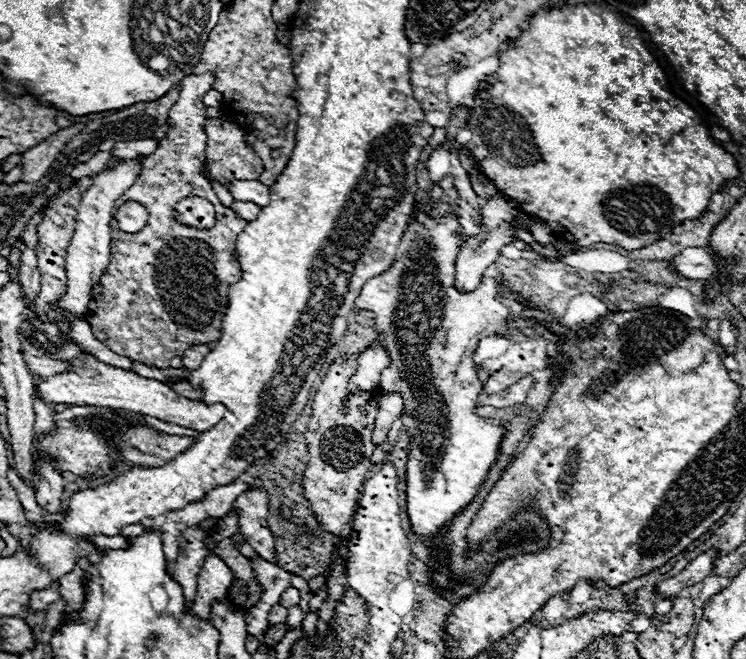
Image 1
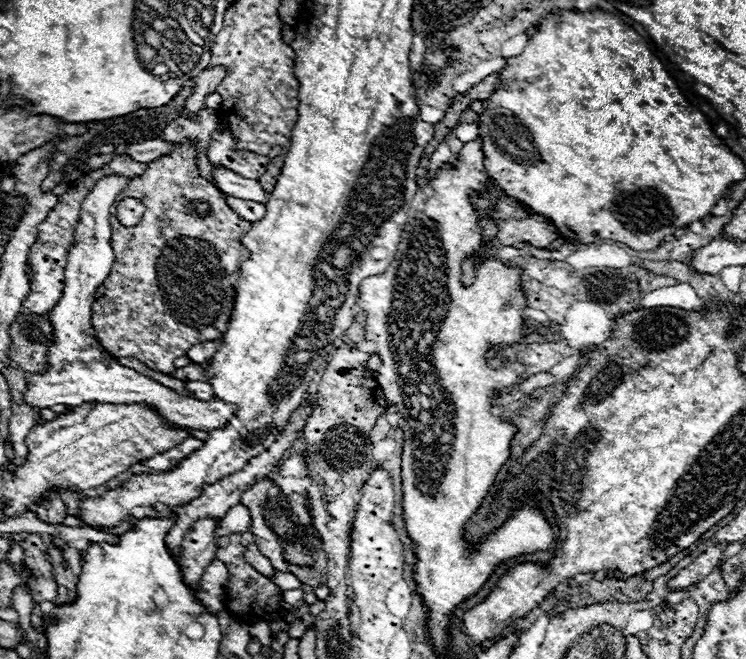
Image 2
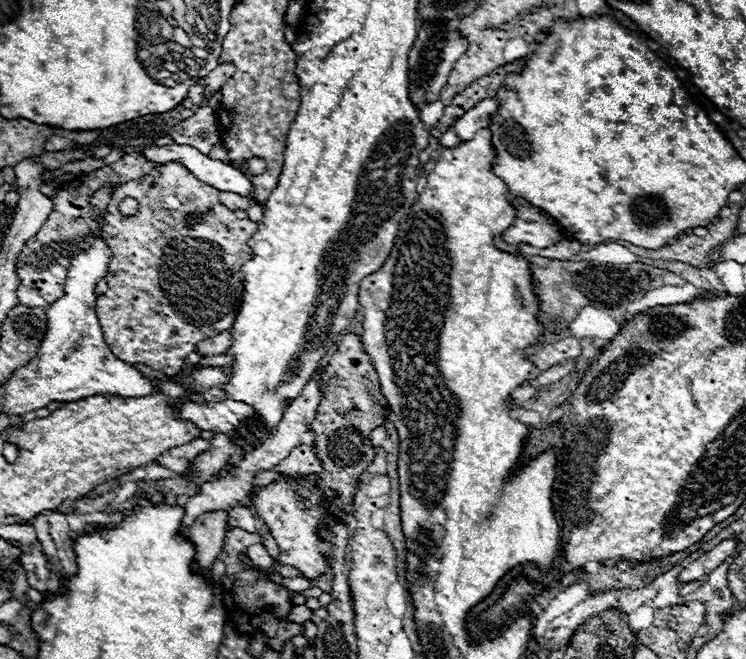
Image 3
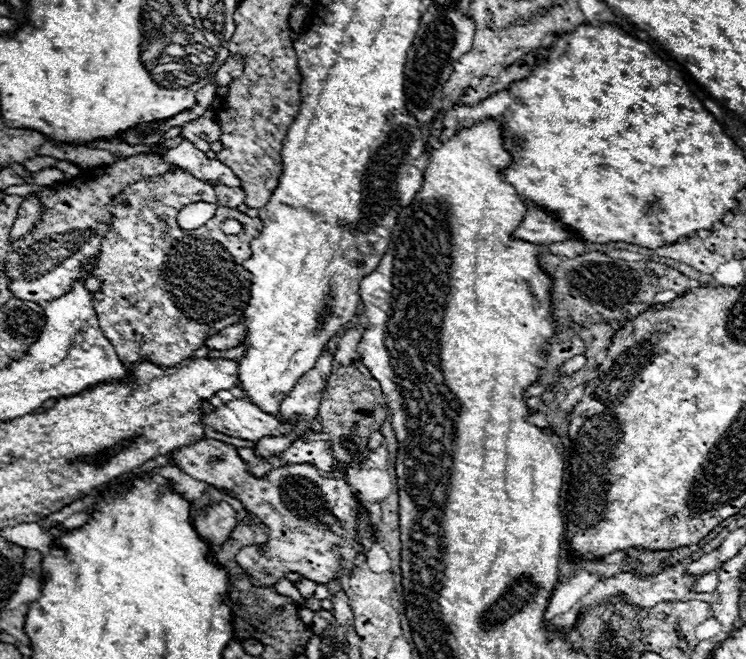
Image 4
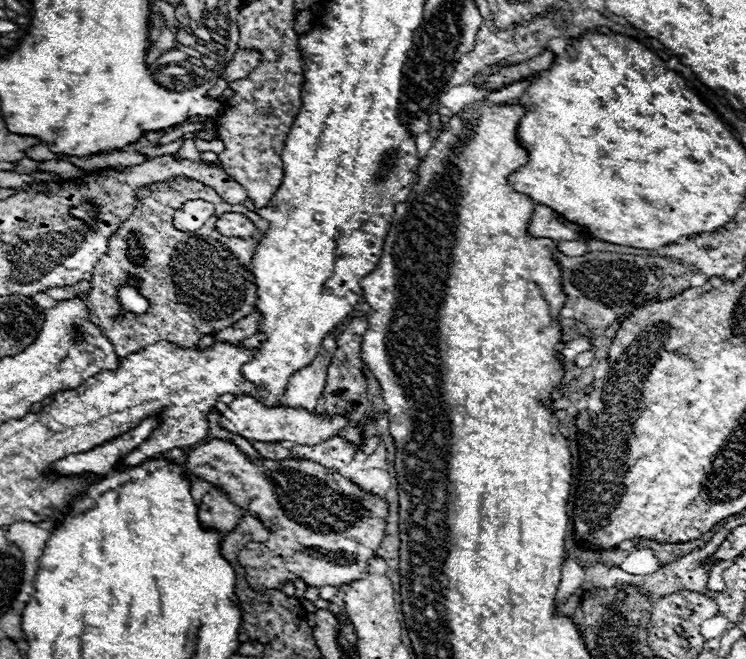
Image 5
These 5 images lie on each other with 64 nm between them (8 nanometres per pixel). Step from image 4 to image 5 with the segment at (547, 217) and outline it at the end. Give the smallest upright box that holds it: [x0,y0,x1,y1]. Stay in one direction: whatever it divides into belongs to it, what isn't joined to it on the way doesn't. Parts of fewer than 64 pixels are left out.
[528,206,590,242]

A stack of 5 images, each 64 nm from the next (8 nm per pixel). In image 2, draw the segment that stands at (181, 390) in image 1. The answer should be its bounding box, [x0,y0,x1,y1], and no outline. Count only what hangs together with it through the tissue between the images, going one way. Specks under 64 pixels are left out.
[188,382,214,400]

